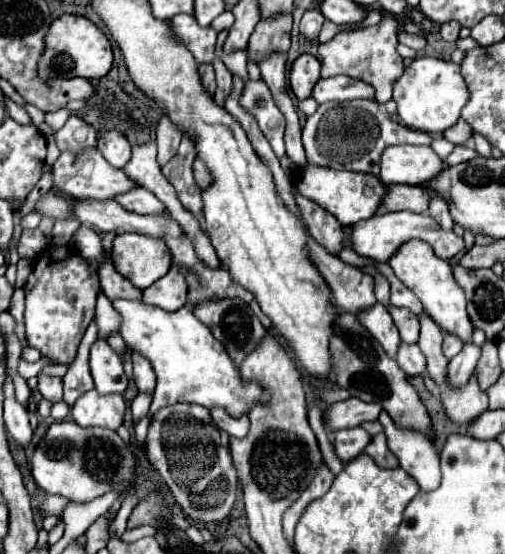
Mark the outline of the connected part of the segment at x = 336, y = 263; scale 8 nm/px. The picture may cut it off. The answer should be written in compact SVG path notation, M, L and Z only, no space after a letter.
M307 234L309 260L317 266L319 274L331 288L335 302L341 310L361 314L371 308L377 300L373 296L373 278L357 270L355 266L345 264L337 256L331 256Z

